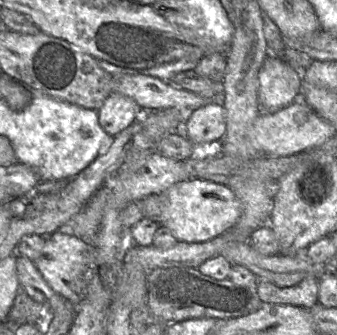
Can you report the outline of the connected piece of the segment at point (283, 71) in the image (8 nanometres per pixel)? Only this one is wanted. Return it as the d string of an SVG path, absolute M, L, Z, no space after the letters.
M269 57L259 73L259 104L263 112L274 112L300 98L302 76L285 60Z

